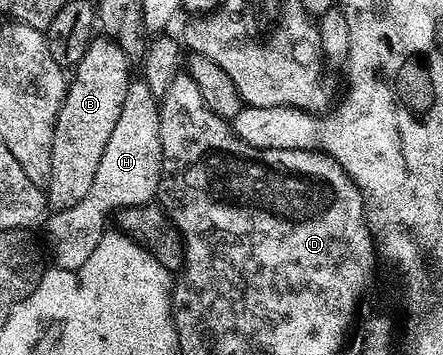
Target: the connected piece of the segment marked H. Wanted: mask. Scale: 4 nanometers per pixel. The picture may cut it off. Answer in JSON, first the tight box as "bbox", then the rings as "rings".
{"bbox":[47,79,162,272],"rings":[[[142,79],[130,83],[123,110],[97,164],[95,178],[87,194],[72,208],[55,210],[47,220],[53,264],[57,268],[77,272],[106,232],[110,214],[113,216],[123,209],[145,205],[157,196],[159,175],[162,173],[159,104]]]}

